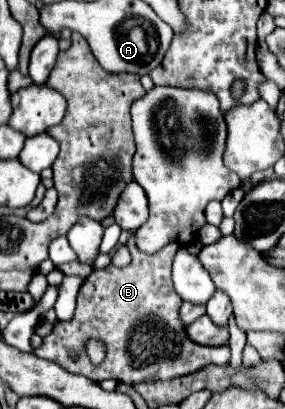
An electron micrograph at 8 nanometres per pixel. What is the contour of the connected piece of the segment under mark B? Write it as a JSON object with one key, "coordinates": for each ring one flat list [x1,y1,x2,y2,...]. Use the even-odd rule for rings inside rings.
{"coordinates":[[130,230,126,246,132,254,132,262,126,268,108,266,104,270,92,270,78,292,72,320,56,322,34,354,94,382,102,382,106,378,126,384,172,380,176,376,198,372,210,364,226,366,230,362,230,348,208,348,194,344,186,336,186,328,178,318,182,300,172,288,170,272,174,252,178,252,180,244,166,244,162,252,154,252,154,256,150,256,146,252,138,252,136,230],[88,338,100,338,106,342,108,354,100,366,92,366,84,356,84,342]]}

